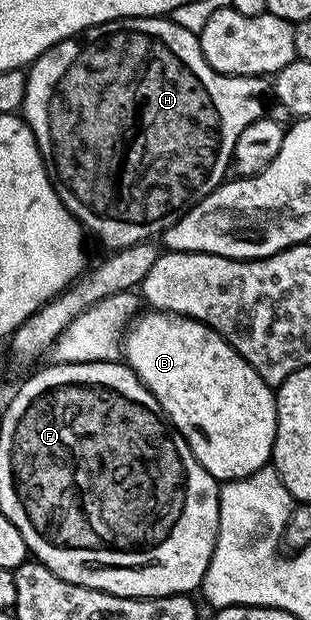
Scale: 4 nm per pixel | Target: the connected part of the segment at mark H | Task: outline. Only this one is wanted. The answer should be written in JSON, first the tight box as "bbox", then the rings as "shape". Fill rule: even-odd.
{"bbox":[21,16,269,250],"shape":[[[129,16],[126,20],[110,20],[88,28],[82,35],[70,36],[42,52],[34,64],[26,69],[25,75],[27,85],[21,115],[33,130],[51,185],[57,190],[63,205],[78,218],[90,235],[92,232],[99,236],[107,250],[128,248],[158,237],[169,226],[173,226],[173,222],[180,220],[194,204],[204,200],[212,190],[224,183],[228,175],[226,172],[229,172],[233,164],[241,130],[245,130],[249,122],[264,119],[263,91],[269,88],[268,81],[262,76],[226,76],[213,70],[201,50],[198,35],[161,16]]]}

